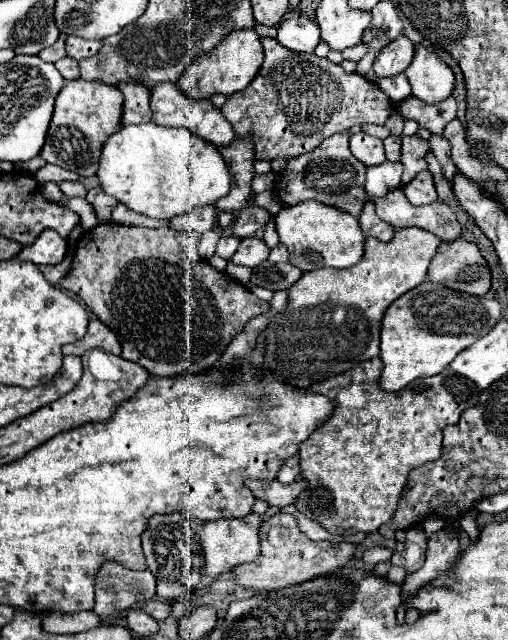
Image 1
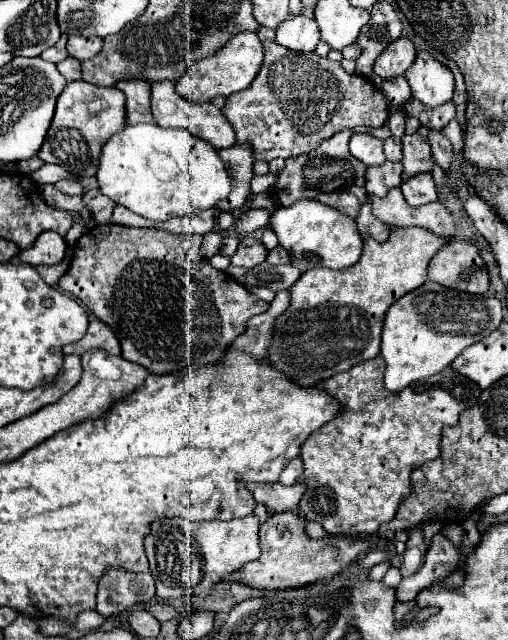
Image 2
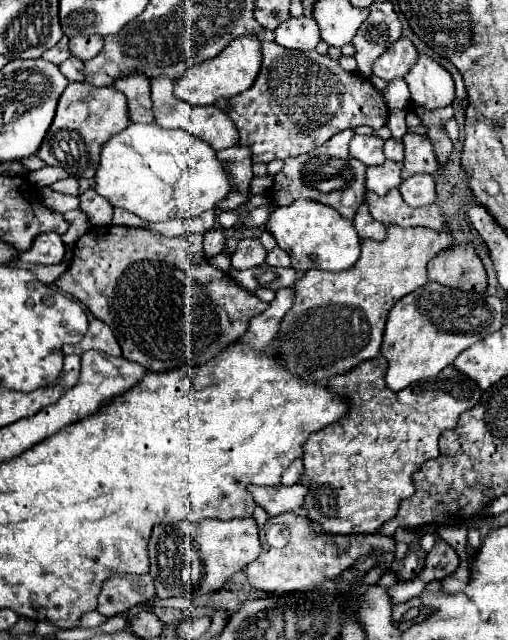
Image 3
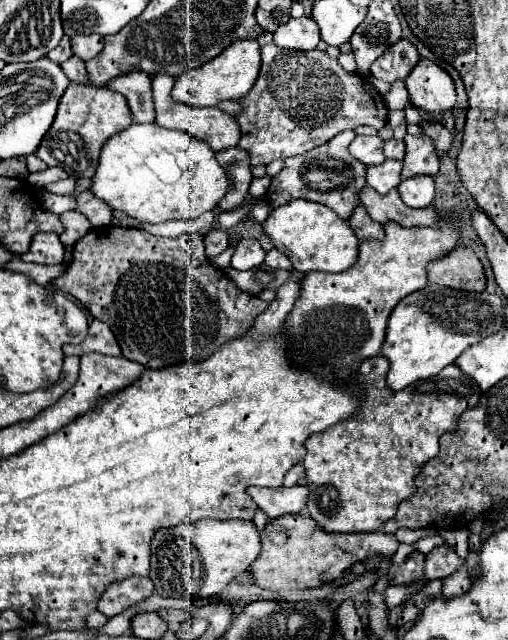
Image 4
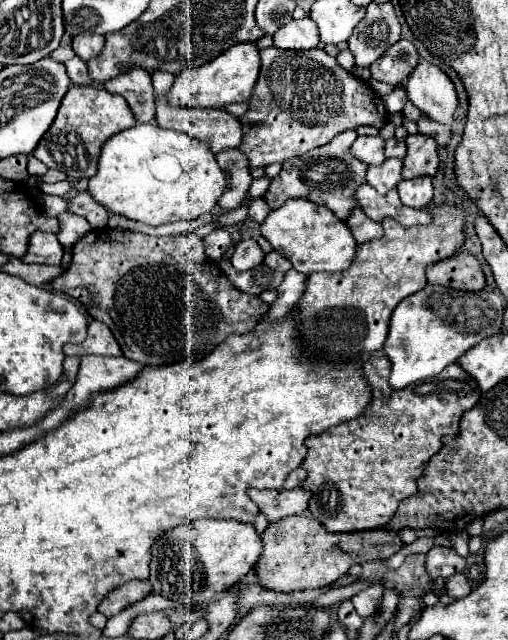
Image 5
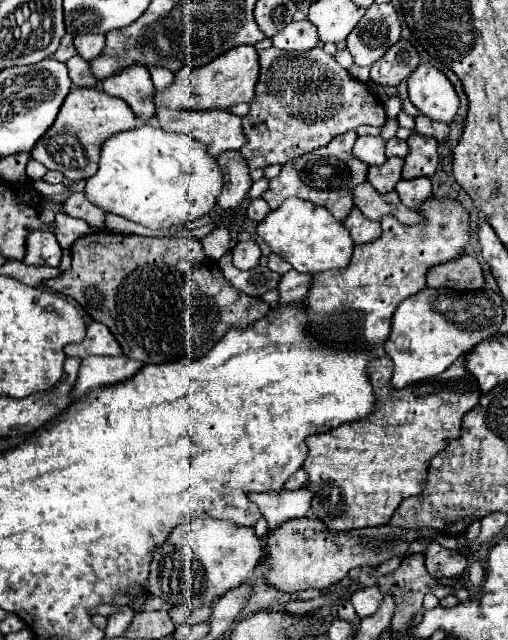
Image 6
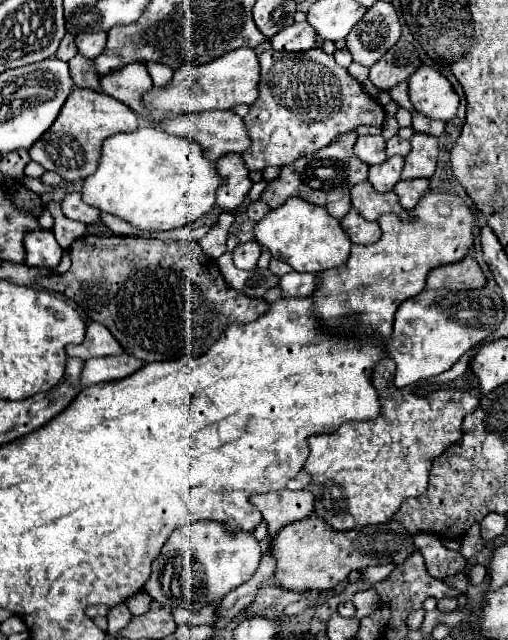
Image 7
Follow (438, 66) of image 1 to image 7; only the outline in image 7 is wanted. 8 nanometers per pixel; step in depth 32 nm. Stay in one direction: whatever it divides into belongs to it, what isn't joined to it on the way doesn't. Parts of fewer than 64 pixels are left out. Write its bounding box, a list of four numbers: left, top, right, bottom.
[408,64,458,122]

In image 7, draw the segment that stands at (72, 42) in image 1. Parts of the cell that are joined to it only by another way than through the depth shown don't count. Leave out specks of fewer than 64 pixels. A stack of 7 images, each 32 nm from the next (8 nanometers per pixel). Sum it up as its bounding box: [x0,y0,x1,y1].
[76,32,106,60]

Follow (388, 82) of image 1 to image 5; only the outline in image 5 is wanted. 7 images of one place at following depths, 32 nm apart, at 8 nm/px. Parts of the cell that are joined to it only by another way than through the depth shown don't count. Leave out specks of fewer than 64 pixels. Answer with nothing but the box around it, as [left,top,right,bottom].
[384,86,408,114]

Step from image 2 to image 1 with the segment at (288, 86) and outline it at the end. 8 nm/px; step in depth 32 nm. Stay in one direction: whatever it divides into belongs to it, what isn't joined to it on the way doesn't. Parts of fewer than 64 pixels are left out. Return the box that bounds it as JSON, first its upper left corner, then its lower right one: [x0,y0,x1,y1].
[222,38,394,160]

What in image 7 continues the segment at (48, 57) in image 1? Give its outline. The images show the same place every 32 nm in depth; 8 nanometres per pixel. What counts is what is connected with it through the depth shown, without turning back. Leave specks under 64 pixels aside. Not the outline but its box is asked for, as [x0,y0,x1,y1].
[56,34,78,62]

